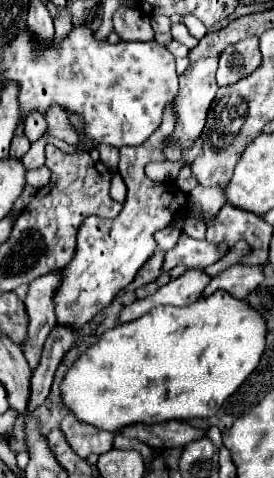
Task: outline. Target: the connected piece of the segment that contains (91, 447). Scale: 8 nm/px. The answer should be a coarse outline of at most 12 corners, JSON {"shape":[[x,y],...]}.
{"shape":[[73,414],[61,432],[81,458],[111,450],[115,432],[83,424]]}

